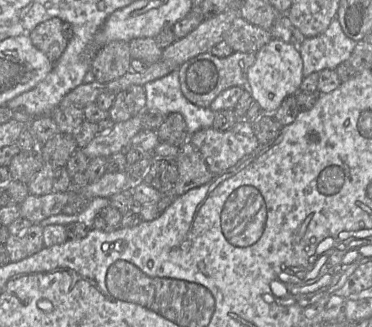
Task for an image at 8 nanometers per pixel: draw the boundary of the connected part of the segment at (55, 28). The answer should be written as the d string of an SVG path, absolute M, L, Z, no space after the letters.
M51 18L39 23L28 35L33 45L54 63L68 45L62 25L63 21L60 18Z

